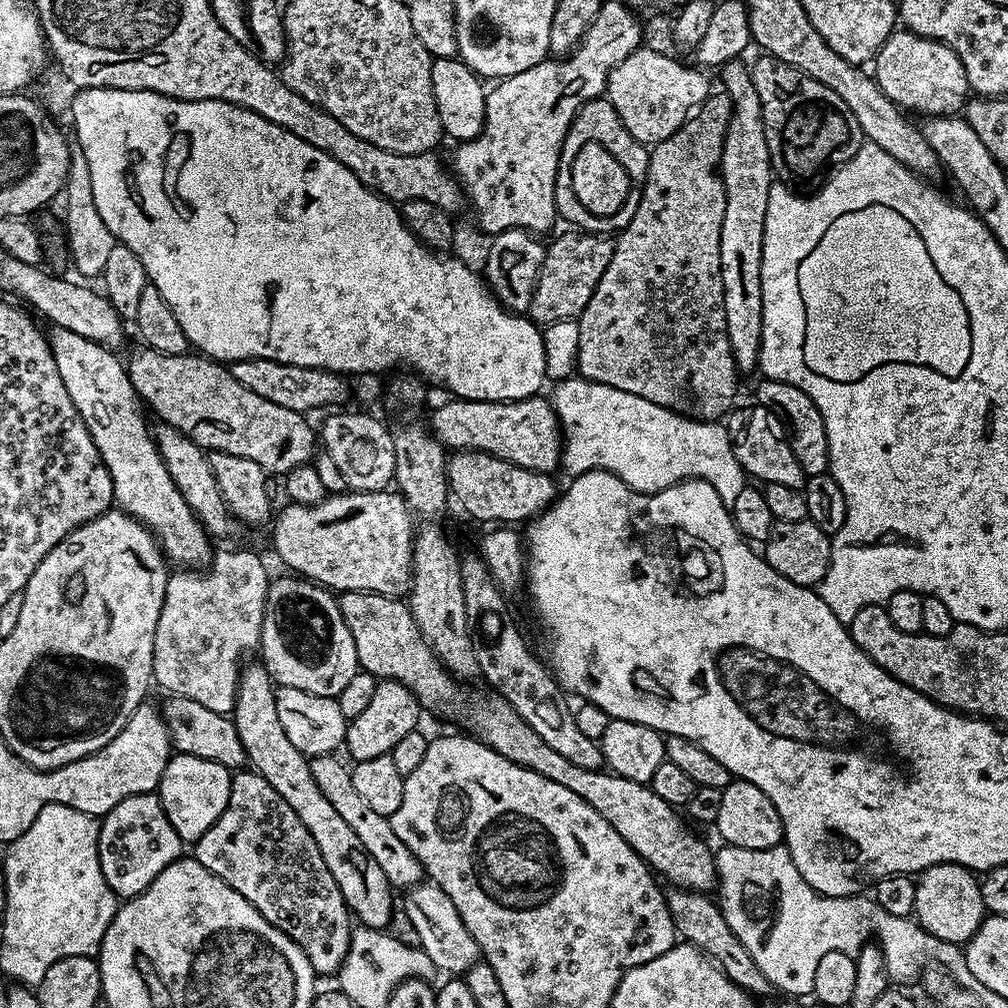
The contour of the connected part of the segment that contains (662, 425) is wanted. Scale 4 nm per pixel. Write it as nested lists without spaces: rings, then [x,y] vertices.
[[[569,378],[559,381],[555,385],[556,388],[550,395],[550,403],[552,409],[556,412],[556,418],[560,421],[560,430],[562,433],[562,468],[563,471],[572,472],[573,477],[578,477],[583,472],[590,470],[602,470],[617,476],[621,482],[628,488],[633,488],[635,492],[661,492],[675,484],[681,484],[684,480],[705,480],[710,482],[710,486],[714,486],[714,490],[718,490],[718,498],[722,498],[722,502],[729,506],[734,502],[734,498],[738,498],[738,494],[746,487],[746,473],[744,467],[738,462],[738,458],[734,458],[732,453],[732,443],[730,442],[730,434],[727,427],[723,423],[713,422],[711,420],[698,420],[687,414],[681,414],[672,411],[671,408],[663,408],[654,402],[646,402],[646,398],[638,398],[638,394],[626,394],[626,390],[614,390],[614,386],[606,386],[598,382],[590,382],[583,378]]]

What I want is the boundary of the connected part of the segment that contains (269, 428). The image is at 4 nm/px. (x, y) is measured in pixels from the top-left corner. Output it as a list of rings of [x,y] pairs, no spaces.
[[[140,346],[132,357],[127,358],[126,367],[129,380],[147,411],[151,415],[153,412],[159,423],[169,424],[208,452],[225,452],[238,454],[238,458],[250,458],[258,462],[258,466],[262,466],[265,474],[283,478],[290,470],[309,463],[318,451],[317,429],[314,424],[312,428],[308,421],[311,419],[305,413],[286,410],[286,406],[277,406],[267,398],[246,390],[246,386],[242,386],[242,382],[238,382],[238,378],[234,378],[223,363],[201,358],[196,354],[171,356],[147,346]]]

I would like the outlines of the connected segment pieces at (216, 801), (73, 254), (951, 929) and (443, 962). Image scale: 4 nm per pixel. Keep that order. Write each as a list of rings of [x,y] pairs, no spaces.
[[[173,755],[160,779],[158,795],[166,810],[166,818],[170,818],[170,826],[178,834],[181,842],[195,842],[218,822],[222,810],[226,810],[230,798],[230,786],[233,773],[223,768],[218,762],[210,762],[206,758]]]
[[[79,146],[73,147],[71,154],[68,179],[64,181],[62,189],[62,201],[64,200],[62,219],[64,231],[68,233],[70,264],[84,276],[99,277],[106,266],[110,250],[114,250],[118,241],[110,226],[102,222],[102,214],[98,214],[98,205],[94,203],[94,186],[90,183],[90,166],[86,166],[86,154],[82,154]]]
[[[939,864],[919,873],[916,880],[915,919],[934,938],[964,946],[984,921],[986,909],[977,873],[960,864]]]
[[[421,882],[407,889],[402,909],[410,916],[418,935],[422,938],[421,948],[430,954],[430,962],[434,962],[437,970],[444,974],[463,974],[470,970],[481,959],[482,953],[478,942],[466,930],[466,922],[458,914],[454,902],[436,884]]]

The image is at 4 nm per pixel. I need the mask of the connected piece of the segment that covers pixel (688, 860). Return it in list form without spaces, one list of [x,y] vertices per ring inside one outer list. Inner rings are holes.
[[[341,592],[338,599],[342,618],[356,643],[356,658],[363,671],[380,680],[402,682],[402,686],[406,686],[414,694],[414,698],[425,713],[433,712],[434,715],[445,716],[448,720],[456,716],[457,722],[464,727],[461,729],[467,730],[475,739],[481,740],[483,744],[502,754],[502,758],[523,768],[534,770],[558,782],[558,786],[566,786],[566,790],[574,790],[578,798],[594,806],[594,810],[598,810],[598,814],[602,814],[602,818],[606,818],[606,822],[610,822],[610,826],[614,826],[614,830],[622,834],[624,841],[645,860],[653,873],[661,877],[664,875],[669,880],[669,885],[705,894],[711,893],[717,887],[716,857],[713,849],[711,847],[708,849],[698,837],[692,836],[691,830],[687,828],[689,825],[682,819],[681,813],[666,802],[662,802],[662,798],[654,794],[652,787],[630,782],[630,778],[622,778],[608,770],[582,770],[582,766],[574,766],[574,762],[569,762],[567,758],[562,758],[562,754],[550,750],[550,746],[546,746],[546,742],[542,742],[542,738],[538,738],[538,734],[530,730],[530,726],[520,717],[518,710],[514,710],[514,706],[510,706],[510,702],[506,702],[506,698],[502,698],[495,690],[483,690],[484,692],[476,692],[473,696],[468,692],[460,692],[459,686],[456,685],[459,684],[457,677],[453,676],[437,658],[435,650],[426,642],[422,630],[418,628],[418,622],[414,622],[412,612],[403,599],[383,596],[377,592]]]

